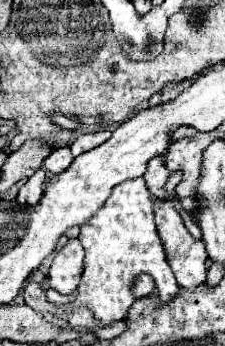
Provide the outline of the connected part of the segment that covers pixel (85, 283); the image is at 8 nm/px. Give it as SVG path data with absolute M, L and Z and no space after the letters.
M143 178L119 184L103 208L81 224L79 242L85 248L85 270L77 288L77 298L71 302L71 310L89 308L101 326L125 320L129 308L137 300L131 286L139 274L149 274L153 278L159 306L167 306L177 296L179 284L165 260L163 244L153 220L153 200Z

